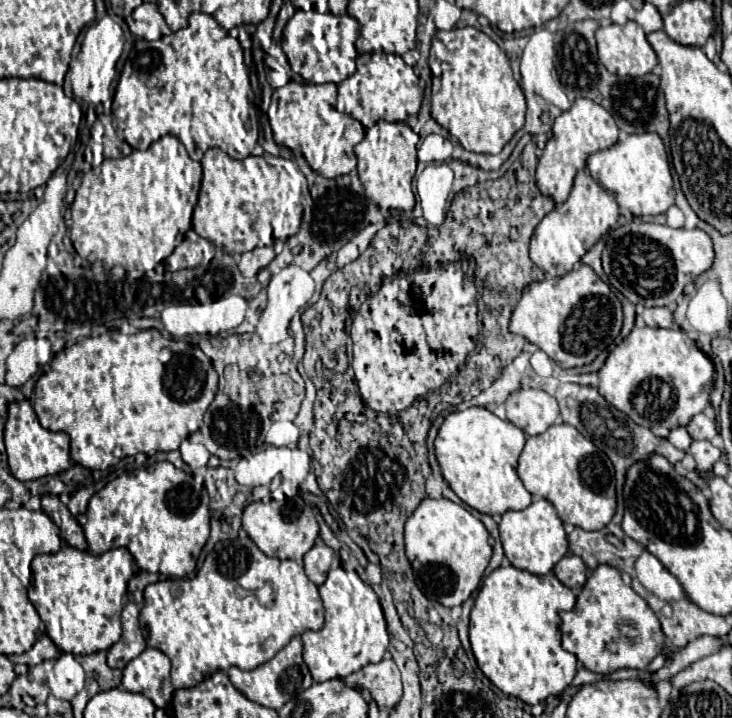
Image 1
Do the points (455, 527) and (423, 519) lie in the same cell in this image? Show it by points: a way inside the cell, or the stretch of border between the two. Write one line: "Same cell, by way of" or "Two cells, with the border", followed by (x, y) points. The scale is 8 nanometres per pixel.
Same cell, by way of (438, 525)

